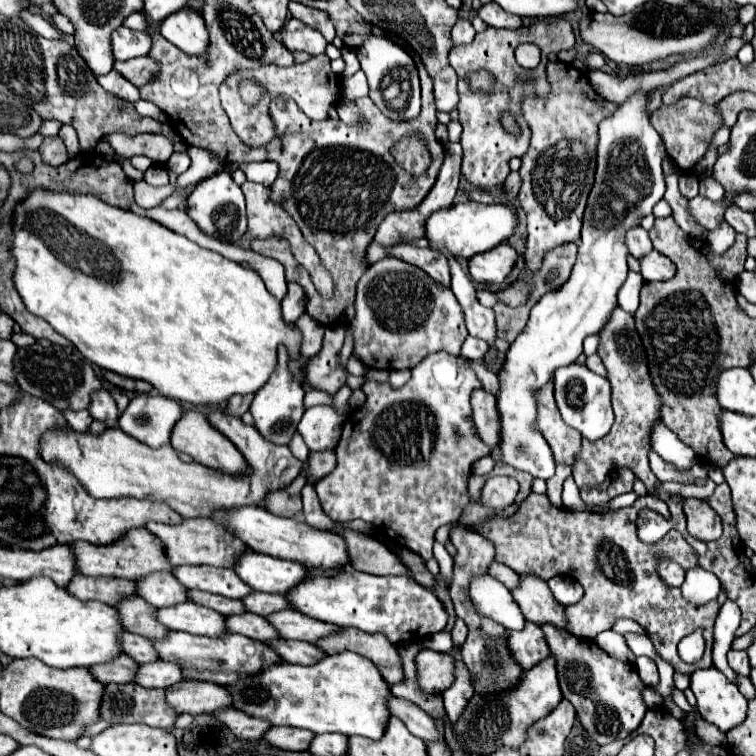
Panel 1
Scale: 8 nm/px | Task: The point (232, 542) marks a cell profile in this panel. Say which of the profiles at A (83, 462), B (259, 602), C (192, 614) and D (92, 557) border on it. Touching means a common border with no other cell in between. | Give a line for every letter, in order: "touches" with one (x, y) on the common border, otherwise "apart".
A: touches (197, 517)
B: apart
C: apart
D: touches (163, 545)

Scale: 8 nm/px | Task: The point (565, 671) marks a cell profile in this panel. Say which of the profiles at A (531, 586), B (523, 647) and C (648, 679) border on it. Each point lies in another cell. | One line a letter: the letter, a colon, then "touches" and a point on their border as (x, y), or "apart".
A: touches (555, 627)
B: touches (546, 640)
C: touches (638, 675)

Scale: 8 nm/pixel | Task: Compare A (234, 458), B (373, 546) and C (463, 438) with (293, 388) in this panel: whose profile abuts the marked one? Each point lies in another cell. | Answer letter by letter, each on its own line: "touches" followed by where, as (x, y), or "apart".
A: apart
B: apart
C: apart

